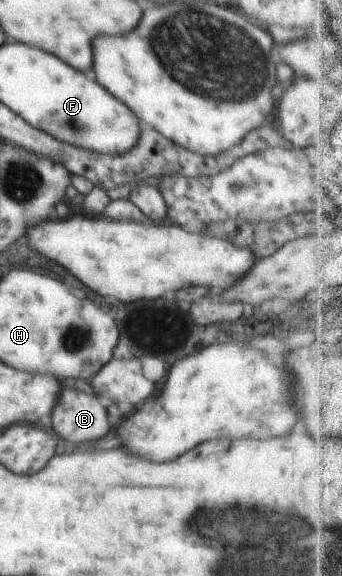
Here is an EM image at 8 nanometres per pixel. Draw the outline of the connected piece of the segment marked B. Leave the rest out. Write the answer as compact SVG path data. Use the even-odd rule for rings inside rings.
M72 387L62 389L50 416L51 431L56 430L70 442L98 440L110 430L105 402L94 393L86 394Z

